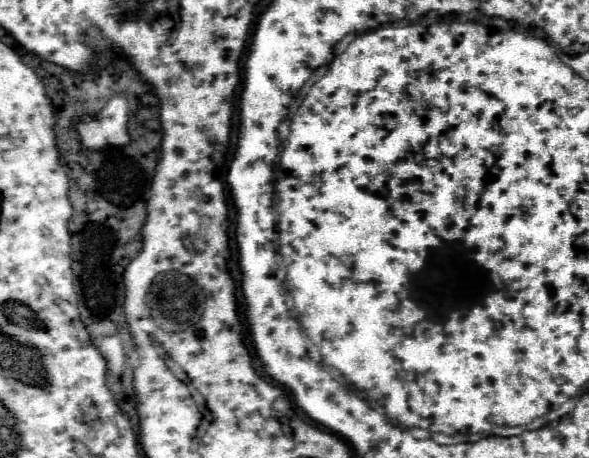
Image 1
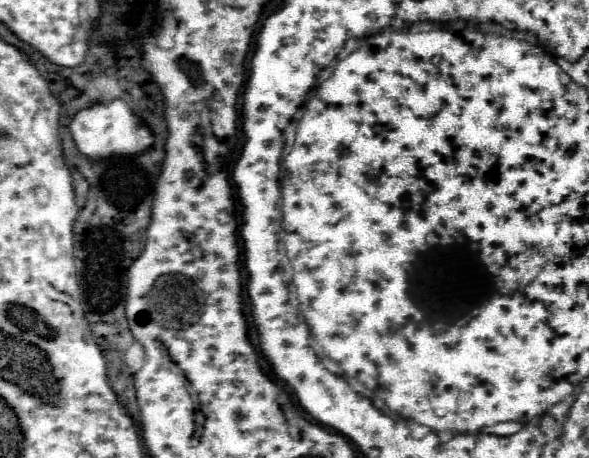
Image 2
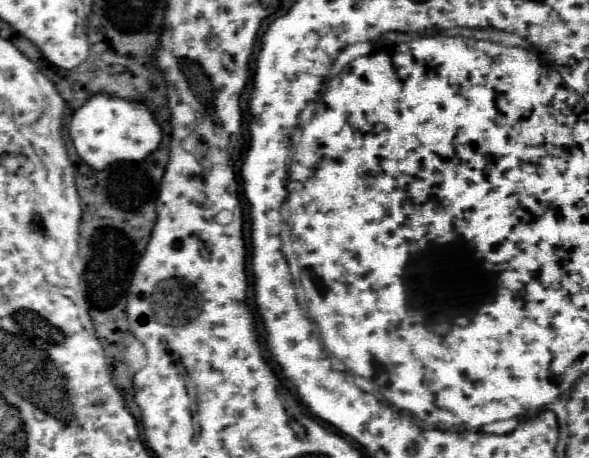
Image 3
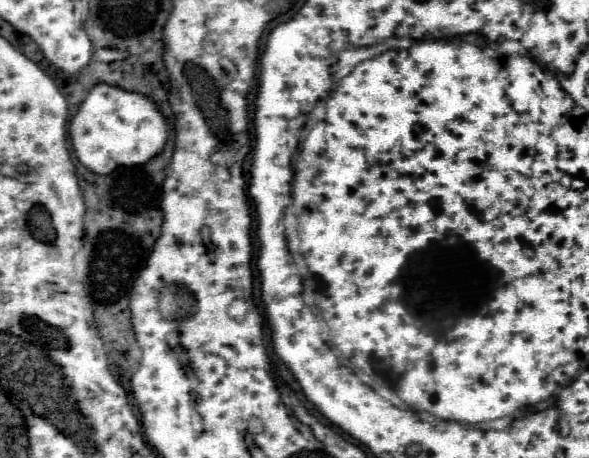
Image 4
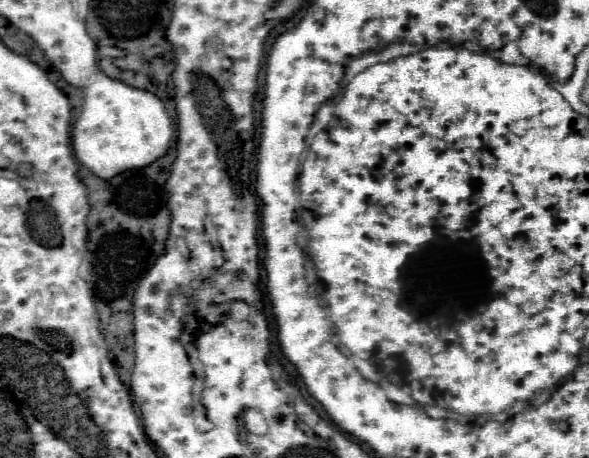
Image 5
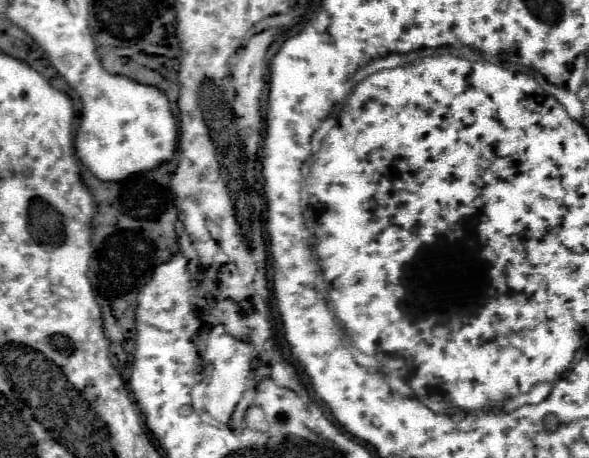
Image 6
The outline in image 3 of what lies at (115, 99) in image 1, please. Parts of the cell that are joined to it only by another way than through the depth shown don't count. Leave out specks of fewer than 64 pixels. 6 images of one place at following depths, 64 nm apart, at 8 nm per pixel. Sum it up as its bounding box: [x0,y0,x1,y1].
[68,92,162,170]

